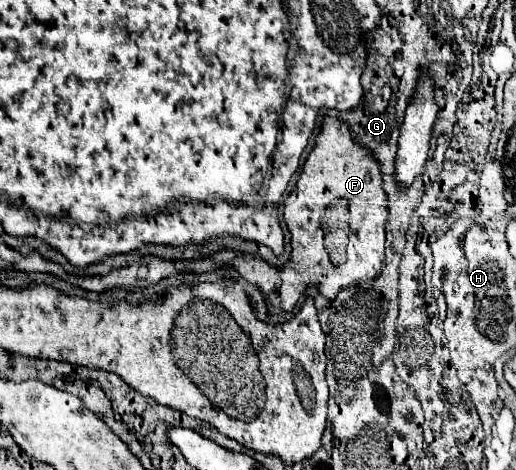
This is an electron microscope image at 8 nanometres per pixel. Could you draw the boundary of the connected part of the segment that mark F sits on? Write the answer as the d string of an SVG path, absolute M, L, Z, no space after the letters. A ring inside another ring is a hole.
M324 116L316 146L306 158L300 180L284 204L284 222L288 222L292 234L292 256L282 268L270 266L268 262L260 264L252 254L238 254L232 248L222 248L212 256L190 260L148 256L148 282L154 284L176 272L208 272L220 264L234 264L248 282L264 292L272 314L280 310L288 312L308 284L316 284L322 296L336 298L340 288L376 278L384 260L386 218L388 196L382 186L382 166L378 158L354 138L352 128L342 118ZM172 268L176 272L172 272Z

